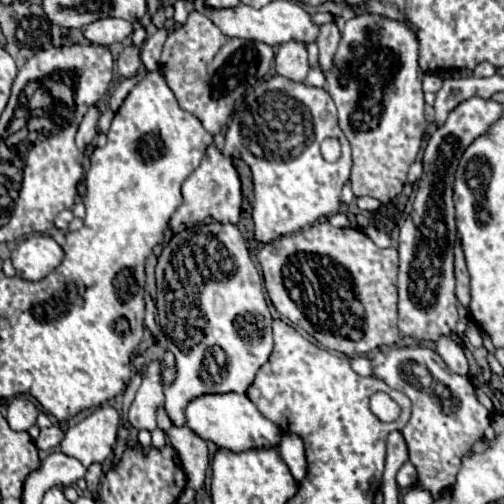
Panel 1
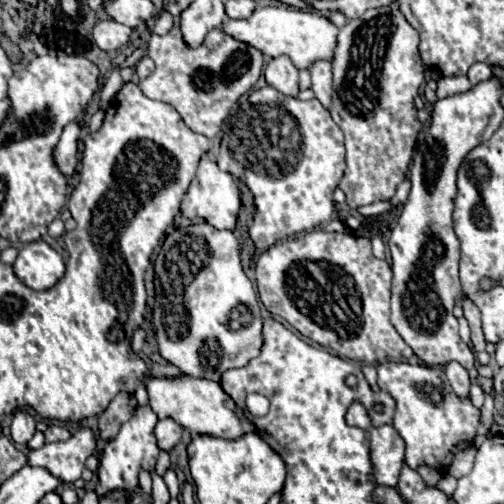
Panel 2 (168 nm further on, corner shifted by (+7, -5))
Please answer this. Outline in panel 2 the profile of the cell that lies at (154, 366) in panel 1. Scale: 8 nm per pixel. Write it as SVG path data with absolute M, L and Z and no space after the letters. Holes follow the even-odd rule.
M138 406L134 416L126 424L122 424L120 434L104 446L104 458L100 460L100 466L98 466L98 472L96 472L98 484L94 488L98 498L104 498L104 496L112 494L114 490L124 490L132 496L140 488L140 484L138 484L140 470L146 470L150 474L154 472L156 460L158 460L158 454L160 454L160 450L156 446L156 438L154 438L156 422L158 422L158 418L156 418L156 414L152 412L150 406Z

